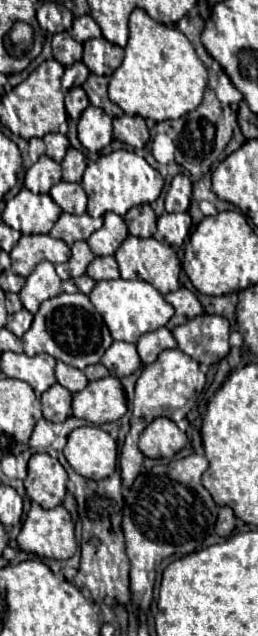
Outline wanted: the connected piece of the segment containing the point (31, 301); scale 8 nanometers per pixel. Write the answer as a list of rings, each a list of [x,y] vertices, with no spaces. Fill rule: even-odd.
[[[43,260],[37,264],[33,274],[27,278],[25,286],[19,292],[19,298],[23,302],[23,308],[35,314],[43,300],[53,298],[57,294],[61,294],[61,278],[55,274],[53,264]]]

